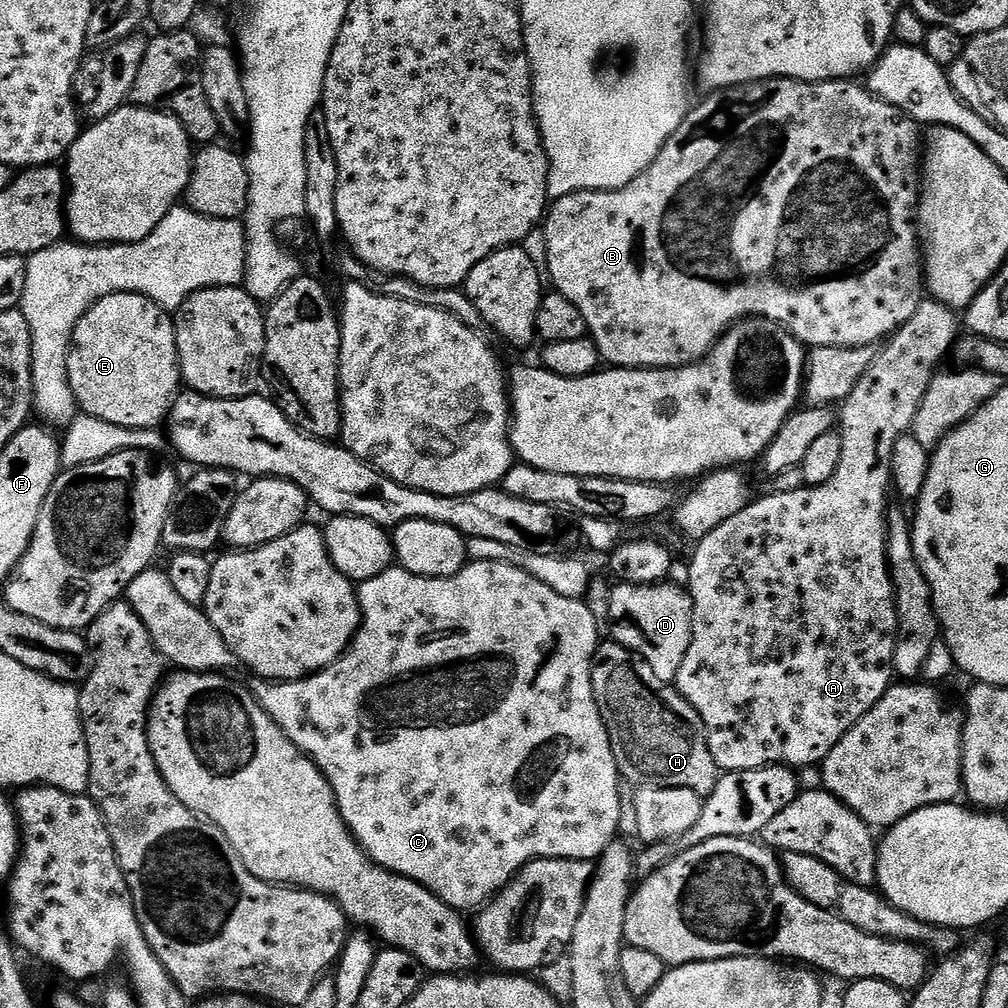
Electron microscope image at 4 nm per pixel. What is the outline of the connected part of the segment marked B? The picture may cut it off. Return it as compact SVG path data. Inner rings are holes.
M773 78L771 80L755 80L749 84L737 84L735 88L722 88L713 91L697 108L695 105L689 111L682 126L678 126L676 133L662 146L658 158L654 158L654 162L650 162L650 166L646 166L646 170L642 170L642 174L638 174L638 178L634 178L629 184L618 190L575 192L555 197L551 201L546 219L542 224L546 236L544 253L548 255L547 279L552 280L551 287L555 291L570 298L570 302L574 302L574 306L578 306L578 310L582 310L582 318L586 318L588 336L596 344L596 349L600 351L601 361L605 365L618 368L681 368L707 356L712 345L736 321L754 316L763 316L766 320L772 320L774 323L782 325L809 349L821 348L822 346L867 348L875 345L877 343L875 340L881 339L880 341L883 341L885 338L891 337L897 328L901 328L919 310L926 296L926 268L922 263L922 245L918 239L918 209L922 187L922 132L916 121L908 117L905 112L901 112L893 104L887 104L885 100L878 99L874 93L868 91L863 83L856 83L860 82L853 82L851 79L816 80L811 84L805 80Z

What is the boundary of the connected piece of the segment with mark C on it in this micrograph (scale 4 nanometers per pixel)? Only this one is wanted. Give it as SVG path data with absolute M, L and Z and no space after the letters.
M472 560L465 564L464 569L453 576L419 576L410 574L399 566L387 568L378 578L370 578L359 585L358 595L360 598L360 628L352 643L348 645L348 651L340 659L332 663L328 668L323 668L320 672L314 672L303 680L286 680L283 682L273 682L263 678L257 679L251 685L251 690L256 696L257 702L264 707L266 714L298 746L304 755L309 756L313 762L322 770L322 774L330 782L334 790L334 798L346 826L352 831L352 836L360 843L364 853L372 859L375 864L380 864L386 870L390 870L399 876L410 878L418 882L426 890L430 890L439 900L446 902L446 906L456 909L461 914L468 914L468 911L479 910L488 903L492 897L498 895L500 891L515 878L520 869L527 866L532 860L591 860L599 861L600 855L610 847L617 839L619 830L619 784L622 781L619 770L616 768L616 759L610 746L608 731L604 725L602 714L598 710L598 702L594 698L592 689L592 659L596 653L596 645L601 643L601 625L598 623L595 614L588 609L584 600L566 598L566 594L558 594L558 590L550 590L538 578L526 574L513 564L506 562L494 562L493 560Z

